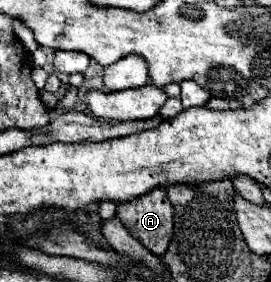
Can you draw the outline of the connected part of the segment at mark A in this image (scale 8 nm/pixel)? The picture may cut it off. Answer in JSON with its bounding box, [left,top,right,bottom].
[116,188,174,256]

